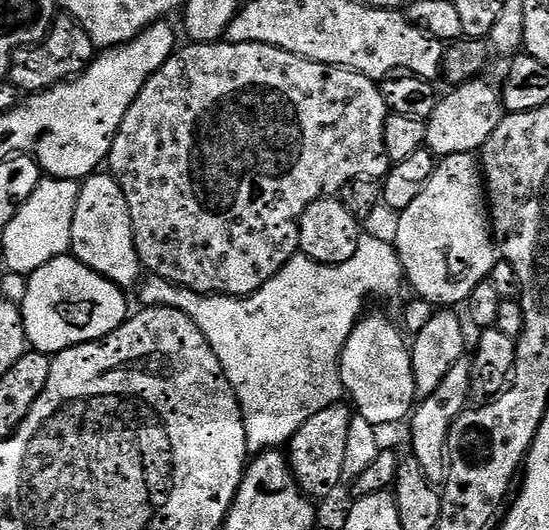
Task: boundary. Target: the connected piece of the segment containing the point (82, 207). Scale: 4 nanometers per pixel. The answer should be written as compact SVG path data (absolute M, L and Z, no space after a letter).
M92 174L79 184L79 197L75 200L71 219L70 255L114 284L138 285L141 265L135 249L135 235L131 229L131 215L125 194L110 174L99 175Z

